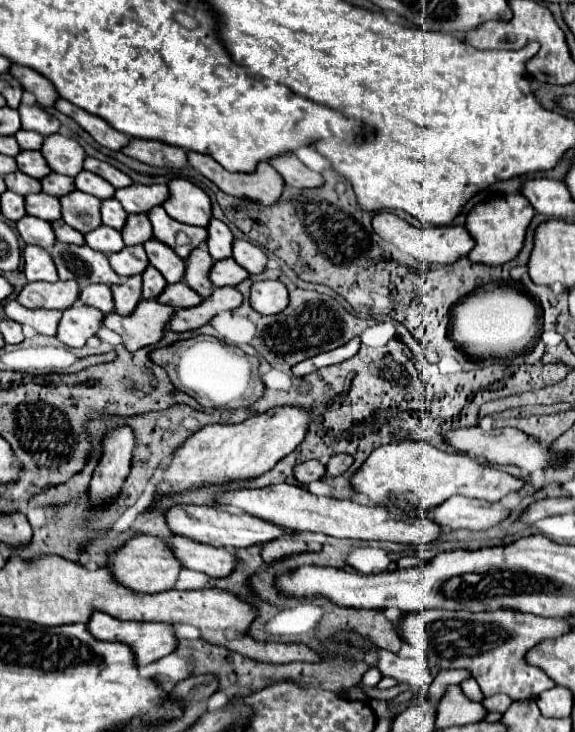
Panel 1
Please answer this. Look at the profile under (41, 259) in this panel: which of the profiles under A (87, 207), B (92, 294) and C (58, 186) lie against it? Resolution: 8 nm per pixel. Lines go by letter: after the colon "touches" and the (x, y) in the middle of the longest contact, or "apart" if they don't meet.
A: apart
B: apart
C: apart

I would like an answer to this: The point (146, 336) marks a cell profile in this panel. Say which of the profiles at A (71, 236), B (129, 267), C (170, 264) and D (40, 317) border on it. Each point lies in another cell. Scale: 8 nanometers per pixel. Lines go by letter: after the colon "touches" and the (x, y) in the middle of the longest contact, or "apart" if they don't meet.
A: apart
B: apart
C: apart
D: apart

